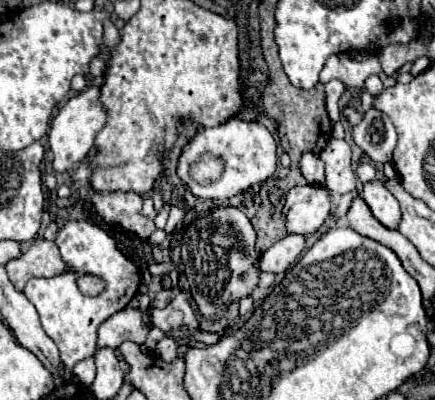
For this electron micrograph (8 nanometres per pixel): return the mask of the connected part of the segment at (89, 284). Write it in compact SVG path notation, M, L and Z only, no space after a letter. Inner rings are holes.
M83 275L79 279L79 289L85 293L85 295L99 295L103 291L105 283L97 277L91 277L91 275Z

